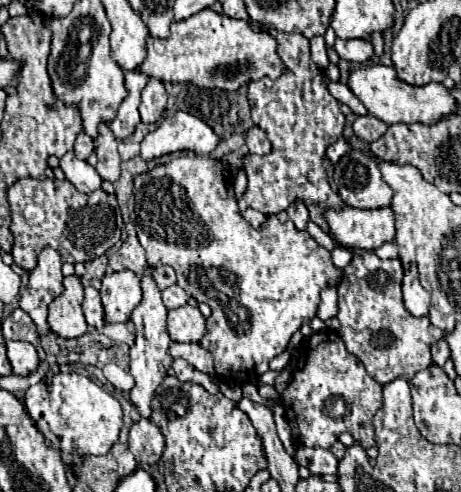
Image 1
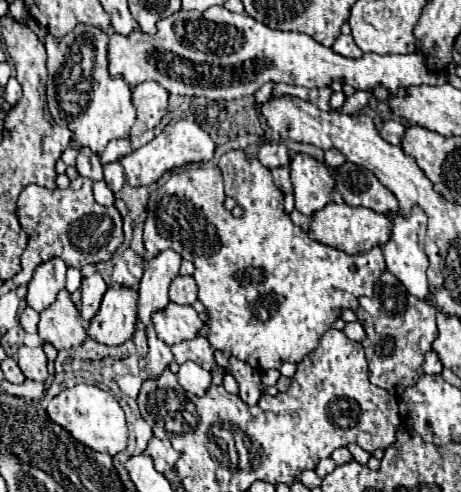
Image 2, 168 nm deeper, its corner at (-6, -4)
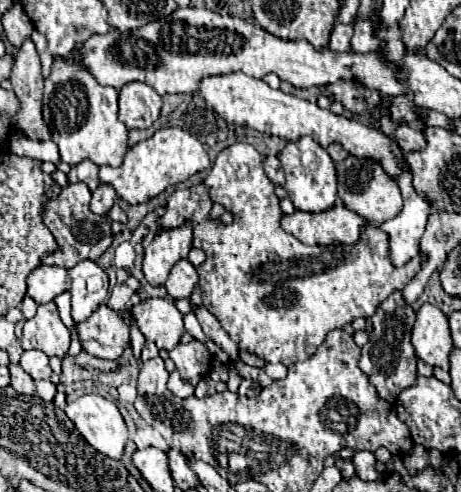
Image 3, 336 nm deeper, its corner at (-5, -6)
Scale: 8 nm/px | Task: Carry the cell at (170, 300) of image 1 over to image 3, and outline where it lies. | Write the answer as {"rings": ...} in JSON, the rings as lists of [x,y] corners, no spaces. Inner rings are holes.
{"rings":[[[183,258],[173,266],[173,270],[171,270],[171,274],[169,274],[167,282],[165,282],[165,288],[167,288],[169,296],[173,296],[175,300],[189,298],[195,284],[197,284],[197,280],[199,278],[197,278],[195,266],[187,258]]]}

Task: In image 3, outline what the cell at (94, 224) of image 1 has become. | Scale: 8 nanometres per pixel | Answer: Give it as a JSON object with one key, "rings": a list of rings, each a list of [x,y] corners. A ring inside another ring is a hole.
{"rings":[[[71,184],[67,188],[63,188],[63,192],[59,194],[59,198],[49,200],[45,204],[45,214],[43,220],[47,224],[47,228],[51,230],[51,234],[55,236],[59,250],[49,254],[43,264],[55,264],[61,268],[73,268],[73,264],[89,258],[89,260],[97,260],[113,242],[113,234],[111,234],[111,222],[103,216],[97,216],[93,212],[89,212],[89,188],[85,188],[85,184]]]}

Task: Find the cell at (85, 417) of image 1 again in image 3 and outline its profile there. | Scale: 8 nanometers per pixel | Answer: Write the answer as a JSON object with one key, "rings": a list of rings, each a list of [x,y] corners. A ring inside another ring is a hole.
{"rings":[[[87,394],[67,404],[65,414],[75,422],[81,436],[97,452],[121,460],[127,442],[127,426],[115,402],[109,402],[97,394]]]}

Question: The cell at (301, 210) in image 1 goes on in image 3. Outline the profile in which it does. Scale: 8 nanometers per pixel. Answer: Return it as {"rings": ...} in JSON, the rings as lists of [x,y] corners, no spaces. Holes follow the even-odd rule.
{"rings":[[[303,136],[295,142],[287,142],[287,146],[279,154],[279,160],[287,176],[287,184],[285,184],[287,196],[291,198],[297,210],[325,212],[333,208],[337,200],[337,174],[329,152],[321,144],[317,144],[311,136]]]}

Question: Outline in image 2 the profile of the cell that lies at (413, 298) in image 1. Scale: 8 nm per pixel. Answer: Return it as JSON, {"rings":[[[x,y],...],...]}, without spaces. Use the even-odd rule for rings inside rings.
{"rings":[[[412,210],[410,218],[402,218],[400,214],[394,216],[394,232],[386,246],[382,248],[384,258],[386,258],[386,268],[406,286],[406,290],[420,298],[426,300],[428,296],[428,280],[426,280],[426,270],[428,270],[428,258],[424,254],[424,238],[426,238],[426,214],[422,210]]]}

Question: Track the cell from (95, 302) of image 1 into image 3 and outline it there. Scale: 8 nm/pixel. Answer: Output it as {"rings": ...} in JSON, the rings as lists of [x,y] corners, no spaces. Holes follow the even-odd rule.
{"rings":[[[81,260],[69,270],[71,278],[71,316],[79,324],[87,320],[109,296],[109,276],[93,260]]]}

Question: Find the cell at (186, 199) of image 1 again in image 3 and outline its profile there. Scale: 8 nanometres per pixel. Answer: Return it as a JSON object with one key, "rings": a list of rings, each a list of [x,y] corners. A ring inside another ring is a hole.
{"rings":[[[231,144],[219,152],[203,184],[175,190],[167,198],[167,210],[161,216],[159,224],[161,228],[177,228],[177,224],[183,224],[183,220],[193,220],[193,246],[207,252],[205,264],[197,268],[199,286],[203,292],[203,306],[211,314],[215,314],[215,318],[221,322],[223,330],[231,336],[239,350],[257,354],[265,362],[281,362],[289,366],[311,358],[331,330],[343,328],[357,318],[373,316],[379,304],[391,292],[403,290],[407,282],[415,278],[427,256],[419,252],[405,266],[393,266],[389,260],[389,236],[385,236],[379,226],[373,226],[369,222],[365,222],[357,244],[305,246],[279,226],[283,212],[273,190],[275,186],[263,172],[263,156],[251,144]],[[211,200],[233,214],[233,224],[225,226],[219,220],[209,218],[213,206]]]}

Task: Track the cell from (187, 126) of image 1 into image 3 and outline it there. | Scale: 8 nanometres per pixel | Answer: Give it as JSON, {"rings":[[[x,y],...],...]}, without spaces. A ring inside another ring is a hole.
{"rings":[[[161,128],[151,138],[131,146],[121,166],[101,166],[99,182],[113,186],[117,196],[129,204],[143,204],[205,168],[209,168],[209,156],[197,138],[181,128]]]}

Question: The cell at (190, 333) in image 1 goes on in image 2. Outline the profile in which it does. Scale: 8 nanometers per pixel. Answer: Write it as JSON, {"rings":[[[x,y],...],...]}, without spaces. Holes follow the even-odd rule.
{"rings":[[[170,302],[166,310],[154,314],[154,328],[158,332],[158,338],[162,338],[168,346],[196,338],[202,326],[204,320],[200,320],[198,312],[192,306],[178,306]]]}

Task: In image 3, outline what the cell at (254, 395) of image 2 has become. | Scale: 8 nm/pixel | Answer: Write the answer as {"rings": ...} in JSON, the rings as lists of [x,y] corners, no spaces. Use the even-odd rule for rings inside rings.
{"rings":[[[191,306],[191,308],[193,308],[193,314],[197,316],[203,332],[205,332],[209,338],[213,338],[213,340],[231,356],[231,360],[239,360],[237,344],[235,344],[235,342],[229,338],[229,334],[221,328],[219,320],[217,320],[205,306]]]}

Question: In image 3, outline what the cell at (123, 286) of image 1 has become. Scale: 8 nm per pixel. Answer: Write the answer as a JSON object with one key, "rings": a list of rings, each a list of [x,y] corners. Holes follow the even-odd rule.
{"rings":[[[101,306],[91,318],[77,324],[77,334],[83,350],[103,360],[117,360],[129,344],[129,324],[107,306]]]}

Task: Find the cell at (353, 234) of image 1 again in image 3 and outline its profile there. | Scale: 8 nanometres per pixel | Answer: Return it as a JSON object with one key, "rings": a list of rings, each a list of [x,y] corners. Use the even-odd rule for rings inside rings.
{"rings":[[[337,200],[337,204],[331,210],[325,210],[319,214],[295,210],[293,214],[281,216],[281,228],[285,232],[293,234],[303,244],[323,244],[323,246],[325,244],[353,244],[353,242],[357,242],[361,236],[363,224],[365,224],[365,220],[361,220],[361,216],[357,216],[355,212],[347,210],[341,200]]]}

